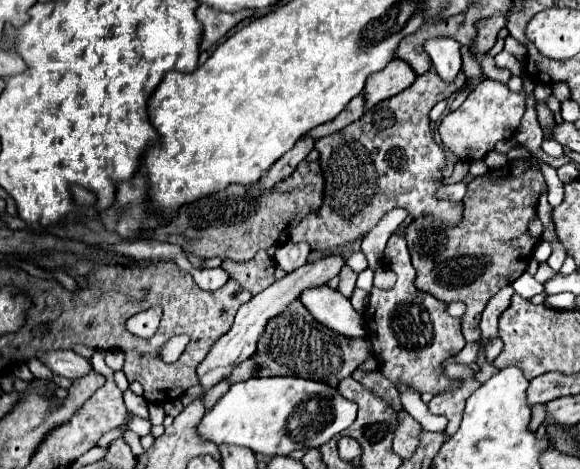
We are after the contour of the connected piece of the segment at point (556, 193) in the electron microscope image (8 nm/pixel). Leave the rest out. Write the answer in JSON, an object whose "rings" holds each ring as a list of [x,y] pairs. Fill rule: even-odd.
{"rings":[[[540,162],[544,168],[544,178],[548,182],[548,202],[552,208],[560,206],[564,200],[564,184],[560,182],[560,178],[556,176],[556,170],[552,170],[550,166],[544,166],[544,162]]]}

